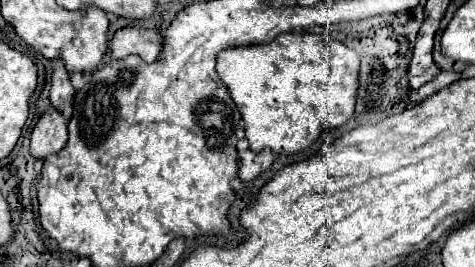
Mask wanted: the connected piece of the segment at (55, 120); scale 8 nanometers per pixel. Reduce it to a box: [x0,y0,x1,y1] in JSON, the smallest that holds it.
[31,108,67,158]

